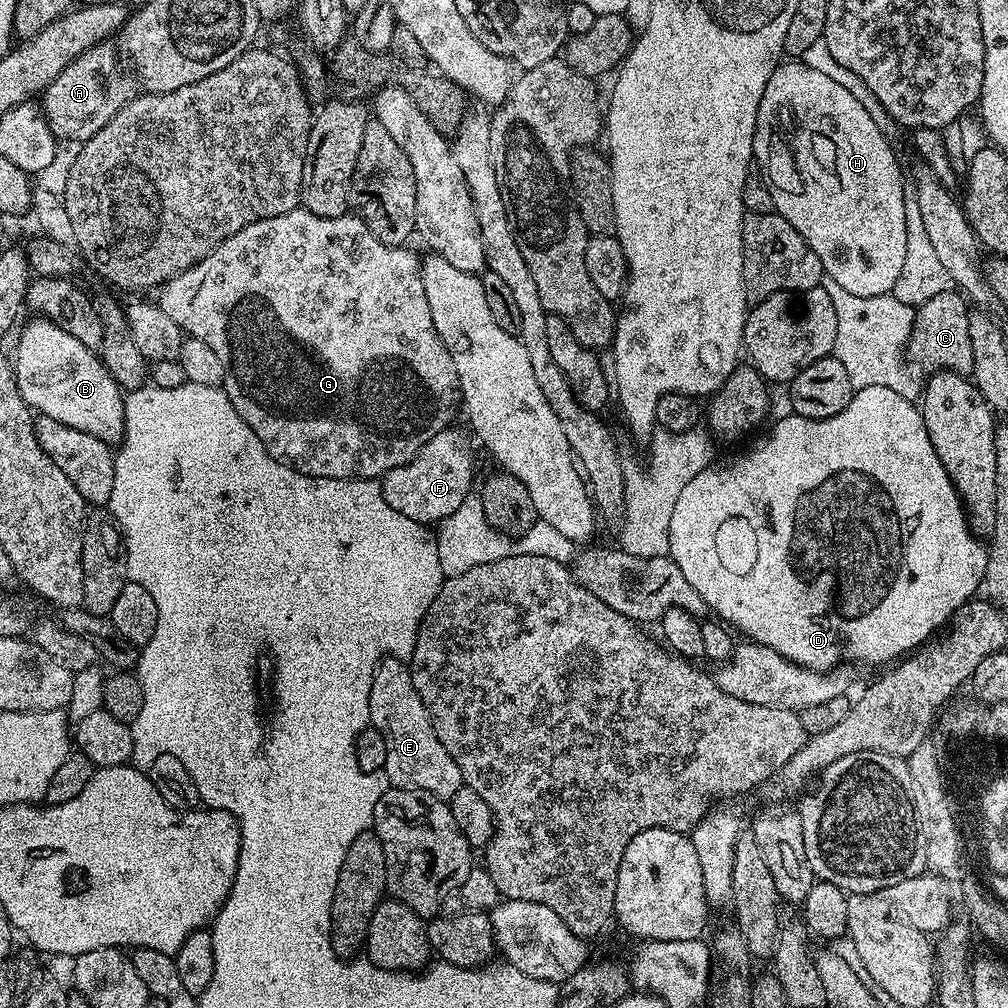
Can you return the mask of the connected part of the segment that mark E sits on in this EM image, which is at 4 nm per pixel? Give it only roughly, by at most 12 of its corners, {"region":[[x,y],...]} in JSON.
{"region":[[386,656],[370,724],[386,742],[389,785],[451,801],[465,787],[412,685]]}

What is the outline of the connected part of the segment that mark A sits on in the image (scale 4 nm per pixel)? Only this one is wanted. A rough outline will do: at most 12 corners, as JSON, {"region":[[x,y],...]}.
{"region":[[108,42],[74,58],[40,108],[57,141],[94,138],[138,95]]}

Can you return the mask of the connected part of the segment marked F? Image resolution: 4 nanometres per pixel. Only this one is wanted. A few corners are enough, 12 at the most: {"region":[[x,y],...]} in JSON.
{"region":[[443,428],[379,481],[398,514],[445,520],[473,491],[467,431]]}

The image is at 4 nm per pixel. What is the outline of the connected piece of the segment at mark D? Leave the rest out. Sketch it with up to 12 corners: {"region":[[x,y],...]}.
{"region":[[883,386],[686,482],[668,555],[804,668],[887,665],[988,548]]}

